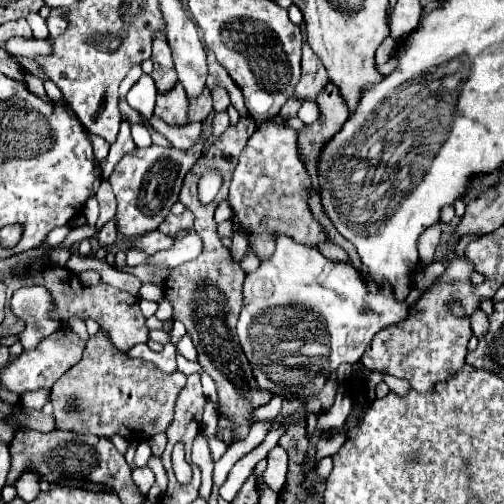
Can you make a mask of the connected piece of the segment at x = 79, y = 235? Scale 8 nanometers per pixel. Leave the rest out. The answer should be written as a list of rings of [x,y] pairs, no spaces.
[[[79,226],[79,228],[71,228],[71,232],[67,234],[67,238],[65,238],[65,242],[61,244],[61,246],[65,246],[65,248],[71,248],[77,240],[81,242],[83,238],[87,238],[87,236],[93,236],[97,230],[95,228],[89,228],[89,226]]]

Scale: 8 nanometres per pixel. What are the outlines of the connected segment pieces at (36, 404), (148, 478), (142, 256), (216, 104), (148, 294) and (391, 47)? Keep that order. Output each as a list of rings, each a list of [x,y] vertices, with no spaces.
[[[39,388],[39,390],[33,390],[33,392],[25,392],[21,396],[21,404],[29,406],[33,410],[41,410],[47,400],[49,400],[49,388]]]
[[[149,467],[136,468],[132,471],[132,478],[141,494],[147,496],[151,486],[154,484],[155,476]]]
[[[129,248],[126,252],[126,264],[129,267],[145,264],[145,260],[147,260],[147,258],[149,258],[149,254],[145,254],[143,250],[137,250],[137,248]]]
[[[215,88],[211,92],[211,96],[213,96],[213,108],[215,108],[215,112],[225,112],[227,106],[231,104],[229,102],[229,94],[223,88]]]
[[[144,283],[139,291],[139,297],[158,304],[163,298],[163,289],[152,283]]]
[[[387,37],[379,46],[375,54],[376,64],[382,65],[388,62],[394,55],[396,41],[391,37]]]

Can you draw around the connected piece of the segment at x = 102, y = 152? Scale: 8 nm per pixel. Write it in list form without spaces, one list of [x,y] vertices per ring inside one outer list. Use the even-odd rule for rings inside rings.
[[[87,131],[87,136],[89,136],[89,140],[91,140],[91,144],[93,144],[93,152],[95,152],[95,158],[99,160],[99,162],[103,162],[105,160],[105,156],[107,156],[107,152],[109,152],[109,146],[101,140],[101,136],[93,136],[91,132]]]

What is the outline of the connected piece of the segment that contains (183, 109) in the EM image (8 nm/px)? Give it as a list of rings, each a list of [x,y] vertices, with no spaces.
[[[177,82],[177,86],[167,94],[157,94],[157,106],[155,106],[155,118],[161,118],[163,122],[171,126],[185,126],[187,124],[187,96],[183,86]]]

